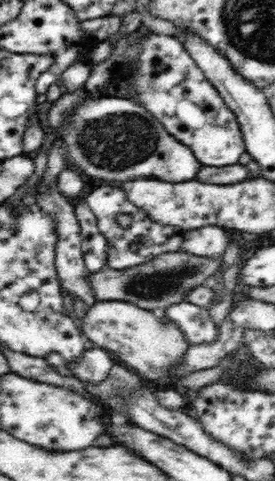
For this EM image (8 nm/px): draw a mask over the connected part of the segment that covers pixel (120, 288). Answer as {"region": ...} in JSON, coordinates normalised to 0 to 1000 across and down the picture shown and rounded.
{"region":[[[644,522],[582,528],[545,545],[440,561],[327,565],[320,582],[356,626],[469,628],[524,644],[575,651],[615,642],[615,636],[669,628],[687,603],[738,593],[760,576],[778,576],[807,559],[807,536],[735,536]]]}

